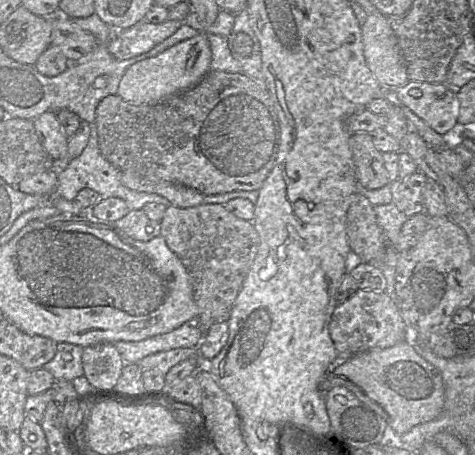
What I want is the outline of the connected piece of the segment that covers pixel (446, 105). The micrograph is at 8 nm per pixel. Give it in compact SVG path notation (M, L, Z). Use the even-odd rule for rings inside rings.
M409 81L402 87L394 88L392 99L395 103L408 107L439 134L447 133L458 123L456 119L456 94L448 89L446 83Z

